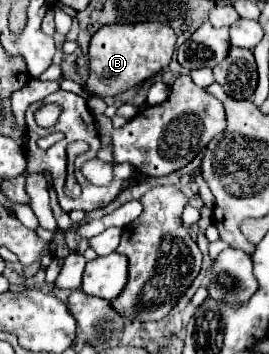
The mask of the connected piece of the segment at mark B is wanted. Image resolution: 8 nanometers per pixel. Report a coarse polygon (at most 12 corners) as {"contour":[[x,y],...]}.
{"contour":[[103,25],[89,43],[87,97],[111,97],[169,65],[175,31]]}

